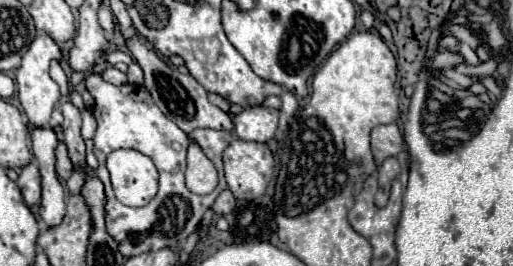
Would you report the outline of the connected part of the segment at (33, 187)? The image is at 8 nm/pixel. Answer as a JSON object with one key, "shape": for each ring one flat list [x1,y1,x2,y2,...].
{"shape":[[35,162,27,164,21,170,21,174,17,178,17,186,21,188,23,198,29,206,41,202,41,174,39,174,39,168,37,168]]}

